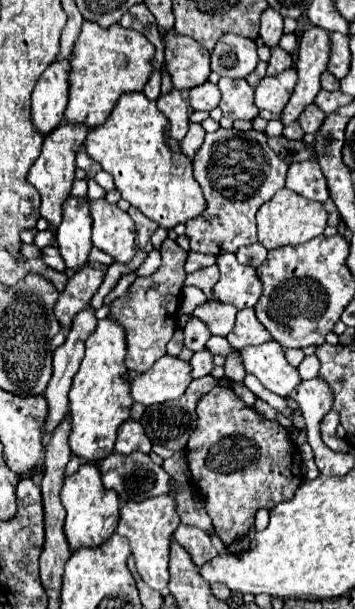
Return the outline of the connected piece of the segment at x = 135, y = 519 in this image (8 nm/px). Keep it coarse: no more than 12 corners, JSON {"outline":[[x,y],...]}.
{"outline":[[176,491],[130,501],[116,533],[156,591],[168,585],[168,553],[180,525]]}

